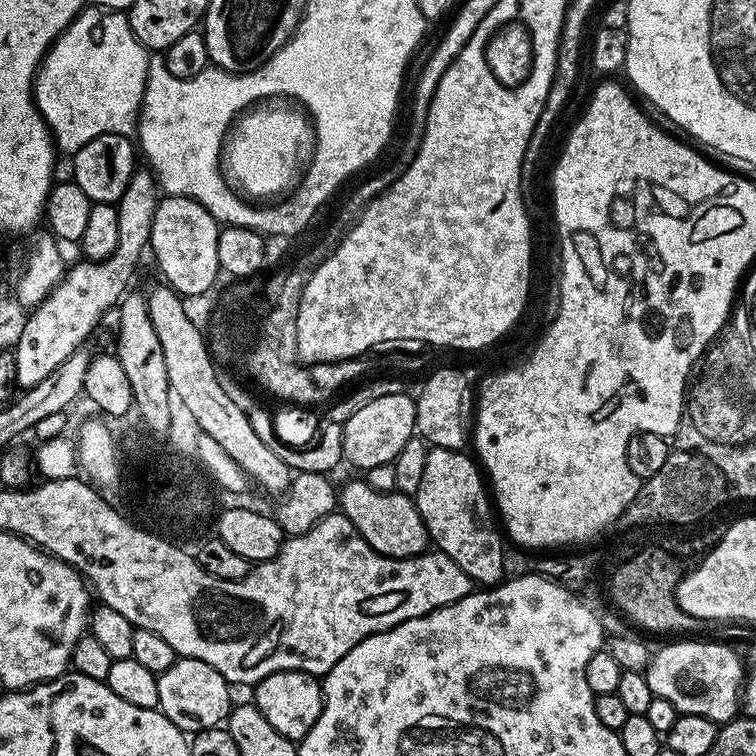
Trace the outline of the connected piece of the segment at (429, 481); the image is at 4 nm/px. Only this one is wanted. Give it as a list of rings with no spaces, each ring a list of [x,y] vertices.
[[[429,447],[426,471],[422,474],[422,486],[418,486],[414,497],[416,509],[422,514],[422,522],[431,543],[439,551],[454,558],[454,562],[458,562],[458,566],[462,566],[462,570],[466,570],[466,574],[477,585],[495,586],[506,576],[506,540],[494,519],[494,508],[486,491],[485,477],[477,461],[466,453],[467,451],[455,448]]]

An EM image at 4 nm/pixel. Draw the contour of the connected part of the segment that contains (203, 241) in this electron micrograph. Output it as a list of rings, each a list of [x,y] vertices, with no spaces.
[[[169,196],[157,199],[154,210],[154,222],[152,223],[152,239],[150,252],[156,255],[156,264],[160,267],[163,279],[169,288],[173,288],[180,296],[200,294],[210,290],[214,286],[215,275],[220,270],[218,262],[218,238],[220,237],[221,225],[216,219],[202,207],[197,200],[191,200],[185,196]]]

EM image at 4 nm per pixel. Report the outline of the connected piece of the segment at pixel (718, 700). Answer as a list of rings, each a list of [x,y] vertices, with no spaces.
[[[680,638],[677,644],[668,644],[651,653],[651,660],[646,669],[653,696],[666,698],[676,708],[677,713],[702,714],[702,718],[710,718],[717,722],[737,719],[742,708],[742,689],[746,675],[746,664],[728,644],[707,644],[700,638]]]

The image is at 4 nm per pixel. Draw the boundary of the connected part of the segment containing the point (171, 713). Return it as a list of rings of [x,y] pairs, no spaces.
[[[177,658],[170,666],[170,670],[159,673],[158,682],[158,711],[174,726],[178,726],[186,734],[205,732],[207,728],[221,727],[228,719],[228,713],[234,707],[234,699],[228,691],[230,685],[227,680],[210,666],[201,660],[194,658]]]

